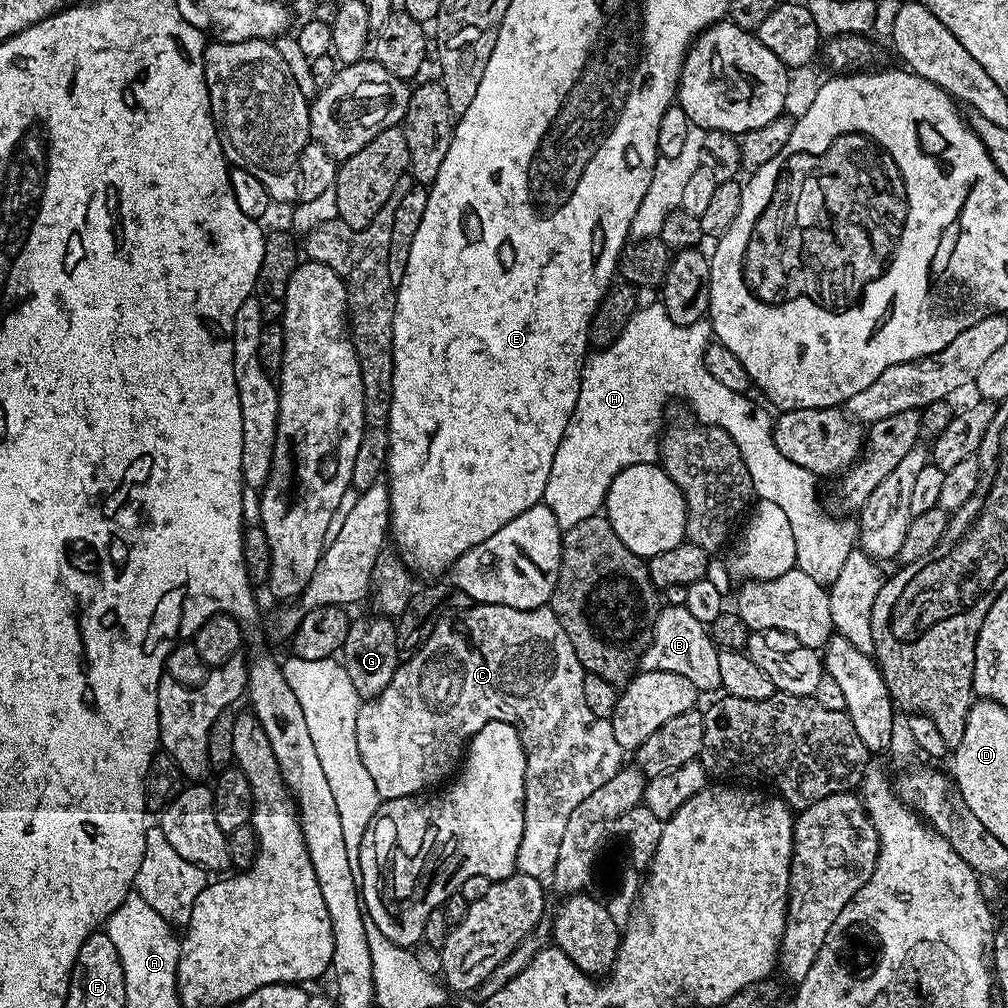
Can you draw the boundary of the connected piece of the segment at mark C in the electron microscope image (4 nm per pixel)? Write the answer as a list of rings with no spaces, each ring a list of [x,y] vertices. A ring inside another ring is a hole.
[[[472,602],[466,608],[457,608],[441,616],[440,621],[433,626],[431,632],[421,639],[418,647],[409,656],[412,657],[409,660],[407,657],[396,669],[394,678],[390,678],[390,686],[386,686],[386,690],[382,690],[380,696],[365,699],[358,710],[358,722],[356,723],[358,754],[362,758],[362,766],[366,766],[367,772],[374,782],[374,790],[378,790],[381,801],[393,800],[402,796],[414,796],[423,793],[423,788],[428,788],[431,784],[438,783],[439,780],[445,779],[444,781],[447,781],[457,771],[469,740],[474,734],[478,734],[478,730],[482,730],[482,726],[486,726],[486,722],[501,720],[507,724],[515,724],[517,730],[520,731],[522,750],[526,756],[524,825],[522,826],[522,840],[518,846],[516,871],[537,878],[551,877],[554,866],[558,862],[558,845],[562,842],[562,834],[566,831],[566,822],[570,819],[570,814],[574,814],[578,802],[590,798],[590,794],[594,794],[594,790],[598,790],[603,784],[610,782],[610,778],[614,778],[614,774],[619,772],[622,767],[620,759],[625,759],[626,756],[624,749],[620,748],[617,740],[614,739],[611,719],[598,718],[594,714],[594,710],[590,710],[590,706],[586,706],[586,697],[582,694],[582,682],[586,673],[578,662],[578,654],[574,654],[574,646],[570,642],[570,638],[566,638],[566,630],[562,630],[562,622],[558,622],[558,618],[548,606],[518,610],[501,604]]]

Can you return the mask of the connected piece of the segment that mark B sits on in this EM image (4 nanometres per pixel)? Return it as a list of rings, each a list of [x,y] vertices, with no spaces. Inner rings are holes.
[[[667,605],[656,613],[650,639],[638,661],[639,671],[665,672],[666,674],[682,674],[701,693],[720,688],[718,674],[718,654],[721,649],[712,641],[709,629],[690,610],[682,605]]]

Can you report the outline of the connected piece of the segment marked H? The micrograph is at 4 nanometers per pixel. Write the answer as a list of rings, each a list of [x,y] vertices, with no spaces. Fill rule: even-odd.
[[[663,303],[637,309],[630,322],[626,322],[626,330],[618,334],[613,344],[608,348],[593,351],[585,359],[584,369],[580,371],[578,402],[566,426],[566,434],[562,434],[562,442],[558,442],[558,454],[554,454],[554,466],[550,466],[550,478],[546,482],[542,502],[552,511],[561,530],[578,526],[582,518],[597,515],[604,507],[604,499],[608,496],[608,490],[617,474],[630,466],[657,463],[662,421],[665,419],[669,403],[677,400],[687,405],[691,415],[701,424],[718,426],[726,430],[730,438],[734,438],[734,446],[738,446],[738,454],[742,454],[742,462],[746,462],[746,470],[750,470],[753,493],[759,499],[782,506],[782,511],[786,513],[790,530],[794,534],[796,567],[802,570],[802,574],[814,578],[814,582],[829,586],[841,573],[846,558],[857,547],[857,521],[852,518],[837,518],[835,515],[827,516],[819,498],[816,497],[817,476],[810,470],[802,470],[802,466],[790,462],[790,458],[785,458],[782,450],[774,446],[774,420],[771,415],[768,417],[769,409],[759,408],[751,400],[751,395],[722,386],[722,382],[717,382],[714,374],[706,370],[704,352],[713,340],[712,325],[707,319],[694,322],[690,326],[678,326],[672,321],[670,314],[666,314]]]

